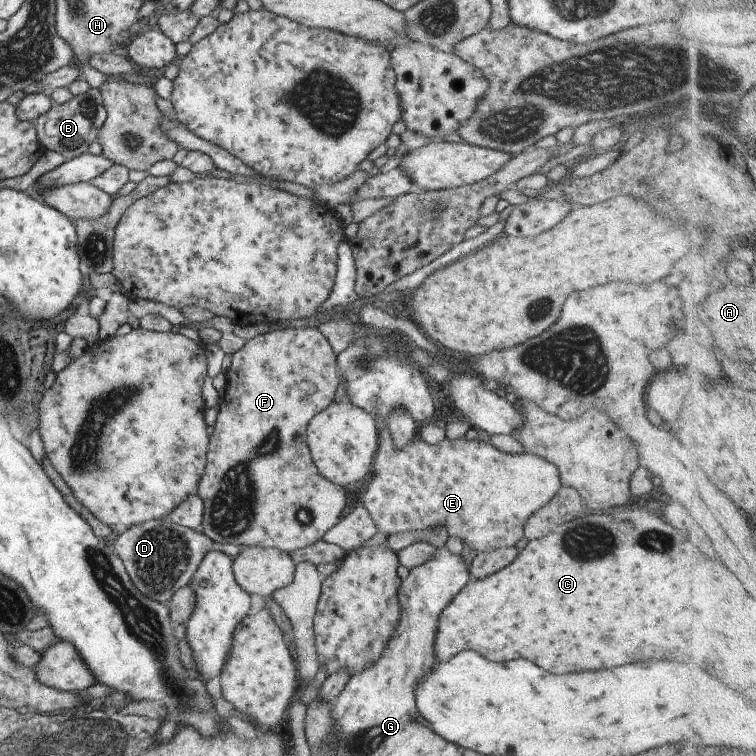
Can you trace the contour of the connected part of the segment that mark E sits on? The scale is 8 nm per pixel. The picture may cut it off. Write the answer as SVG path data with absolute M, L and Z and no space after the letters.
M383 417L374 418L378 439L368 484L361 502L375 525L376 532L399 534L419 532L429 528L445 528L448 536L456 536L464 546L477 553L497 547L510 547L522 537L525 521L543 505L561 486L555 465L531 453L505 454L489 441L466 440L464 436L454 440L444 437L436 444L428 444L418 435L409 438L402 447L394 447Z

